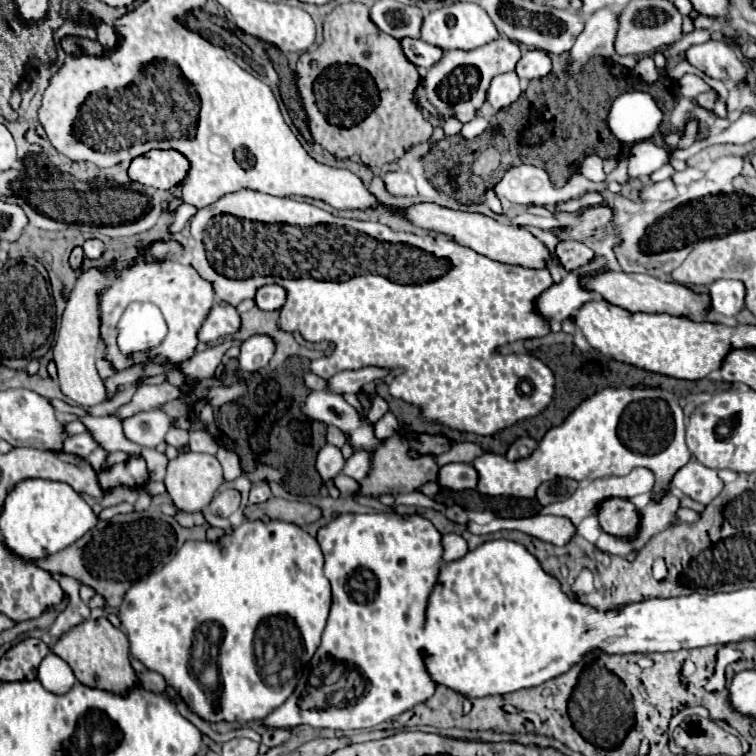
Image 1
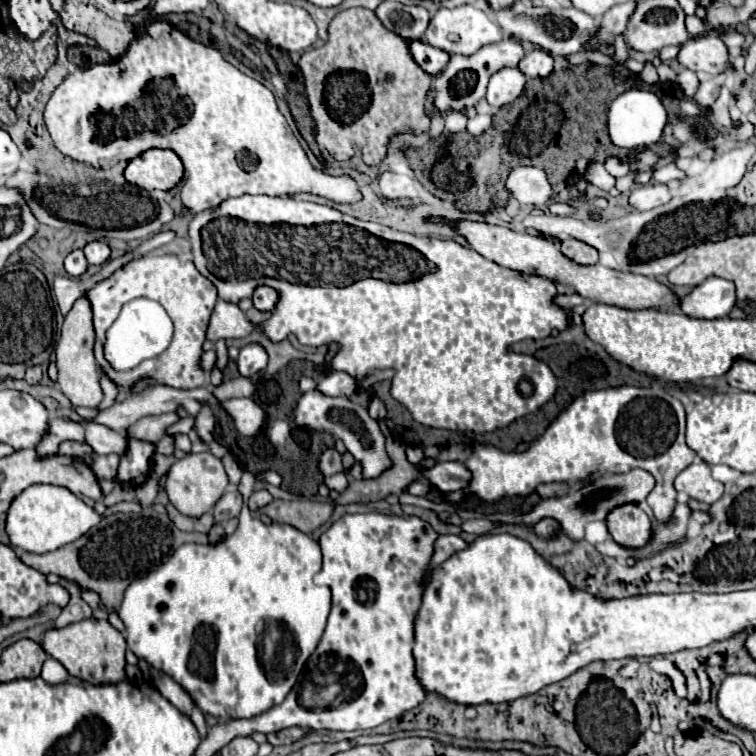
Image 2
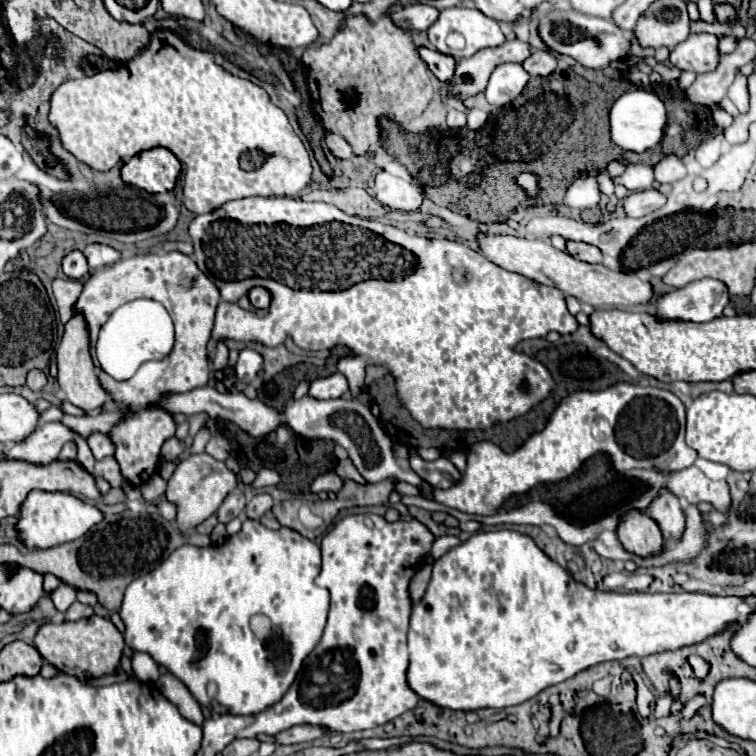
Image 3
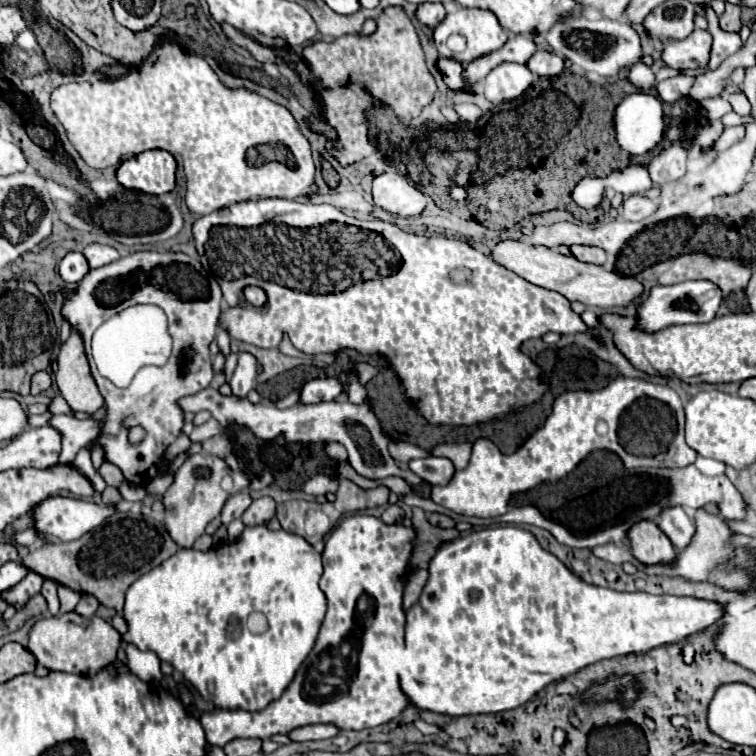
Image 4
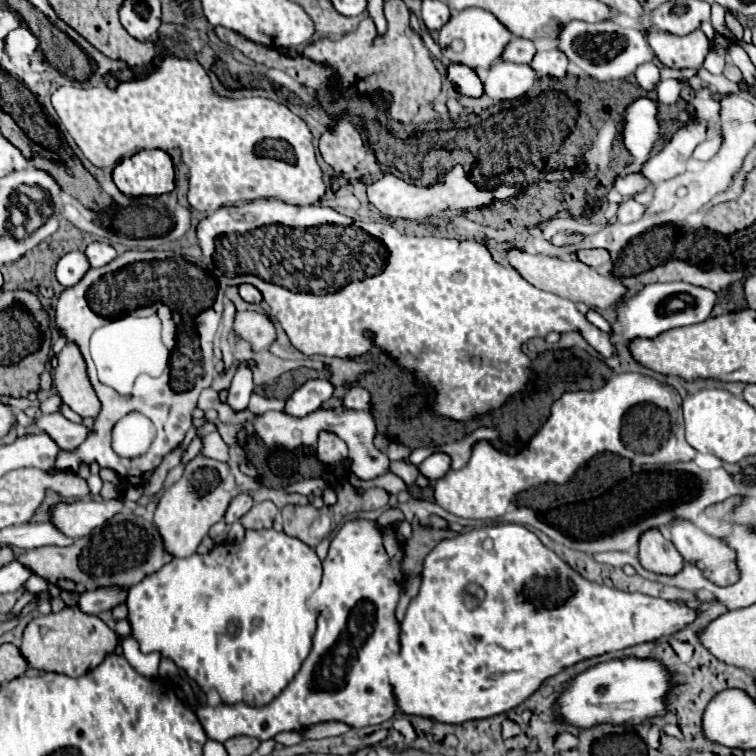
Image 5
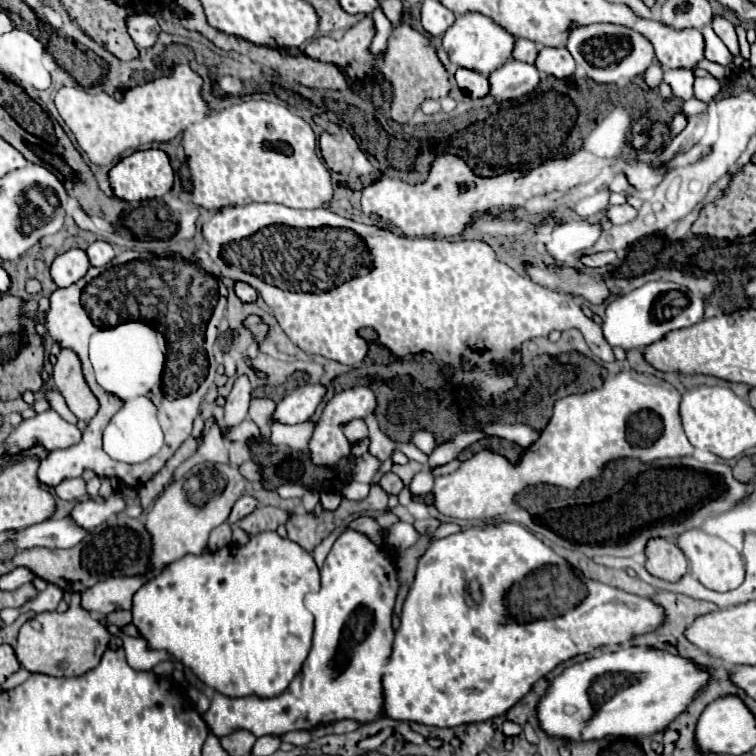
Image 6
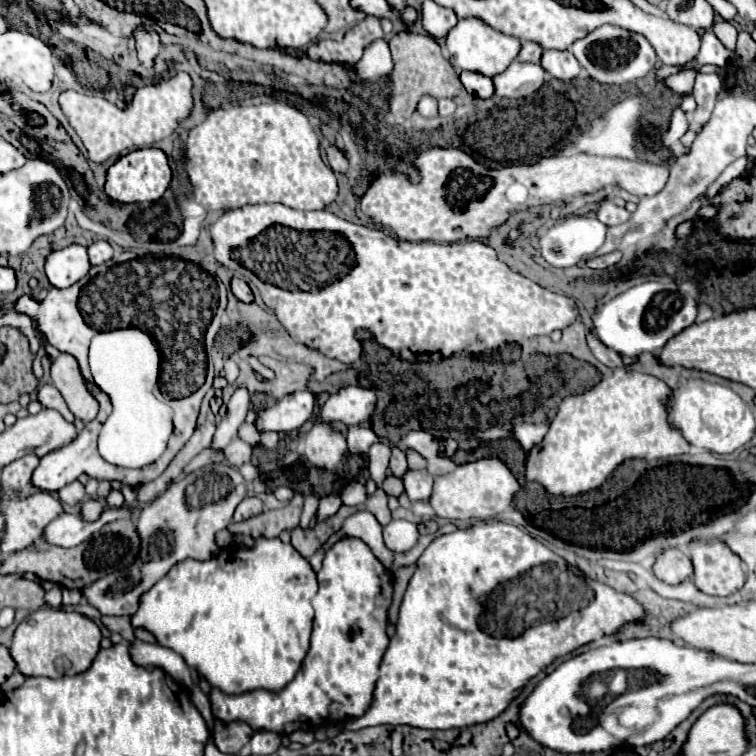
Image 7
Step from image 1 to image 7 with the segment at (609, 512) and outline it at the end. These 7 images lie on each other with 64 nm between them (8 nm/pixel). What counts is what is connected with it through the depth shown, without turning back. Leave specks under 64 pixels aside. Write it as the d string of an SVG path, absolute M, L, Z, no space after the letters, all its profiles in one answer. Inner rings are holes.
M668 548L656 558L654 574L666 584L680 584L692 578L692 560L682 550Z

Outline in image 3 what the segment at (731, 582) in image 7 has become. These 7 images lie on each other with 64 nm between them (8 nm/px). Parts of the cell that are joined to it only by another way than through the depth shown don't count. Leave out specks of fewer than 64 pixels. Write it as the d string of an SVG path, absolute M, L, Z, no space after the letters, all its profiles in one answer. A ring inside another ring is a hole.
M662 492L660 498L652 502L650 518L656 520L656 524L660 526L666 538L672 538L672 540L682 538L686 528L686 516L684 516L684 510L680 508L678 498L672 496L670 492Z

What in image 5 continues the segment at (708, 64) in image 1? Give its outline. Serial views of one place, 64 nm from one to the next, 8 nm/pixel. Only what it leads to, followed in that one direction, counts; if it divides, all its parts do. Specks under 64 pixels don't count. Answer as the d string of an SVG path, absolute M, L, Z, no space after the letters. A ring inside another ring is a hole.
M650 26L644 34L650 48L660 58L662 66L674 70L700 68L710 50L708 38L704 36L702 30L694 30L692 34L686 36L676 36Z

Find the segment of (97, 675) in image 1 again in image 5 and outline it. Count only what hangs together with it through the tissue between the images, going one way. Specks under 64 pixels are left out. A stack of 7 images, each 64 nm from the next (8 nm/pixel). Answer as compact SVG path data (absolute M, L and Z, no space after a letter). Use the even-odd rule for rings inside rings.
M68 606L58 614L46 614L34 618L22 634L20 652L30 668L56 672L66 676L82 676L96 668L108 652L114 652L118 634L112 632L98 616L84 614L78 606Z

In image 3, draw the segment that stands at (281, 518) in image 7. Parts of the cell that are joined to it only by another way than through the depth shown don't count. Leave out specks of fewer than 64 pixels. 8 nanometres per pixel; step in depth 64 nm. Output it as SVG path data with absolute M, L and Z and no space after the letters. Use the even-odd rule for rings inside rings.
M256 494L252 496L252 500L246 504L246 518L250 520L260 520L266 512L272 510L272 498L268 494Z

